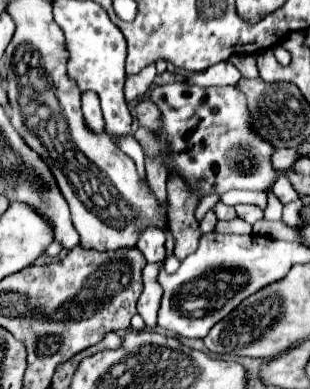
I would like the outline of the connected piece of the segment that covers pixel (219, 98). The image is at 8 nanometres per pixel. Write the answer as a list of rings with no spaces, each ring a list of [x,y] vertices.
[[[165,83],[155,85],[151,89],[149,99],[159,107],[161,113],[161,133],[153,133],[145,127],[139,127],[135,131],[135,139],[145,151],[145,157],[149,159],[161,159],[165,169],[169,173],[177,173],[183,177],[187,189],[191,195],[197,195],[199,199],[205,199],[211,193],[223,195],[231,189],[249,189],[249,191],[263,191],[269,193],[273,183],[279,177],[279,171],[271,165],[271,155],[275,153],[275,147],[265,141],[259,131],[253,127],[251,113],[247,107],[245,93],[235,85],[221,85],[221,87],[201,87],[193,83]]]

